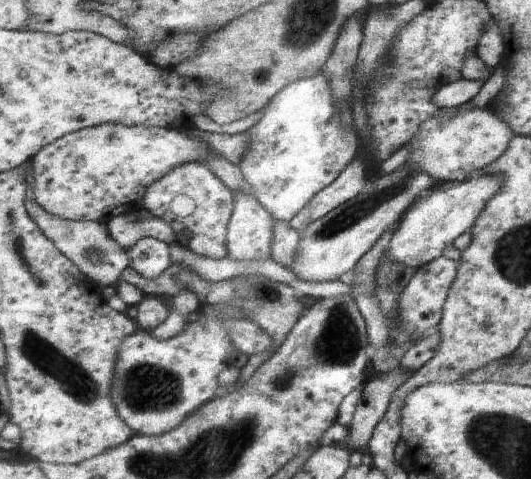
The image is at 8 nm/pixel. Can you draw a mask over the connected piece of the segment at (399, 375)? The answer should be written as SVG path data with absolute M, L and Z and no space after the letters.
M399 365L396 370L388 374L380 374L377 378L366 381L362 388L361 403L354 412L354 418L348 426L349 432L344 442L358 448L359 451L366 450L376 424L384 418L390 406L392 394L410 376L412 374Z

